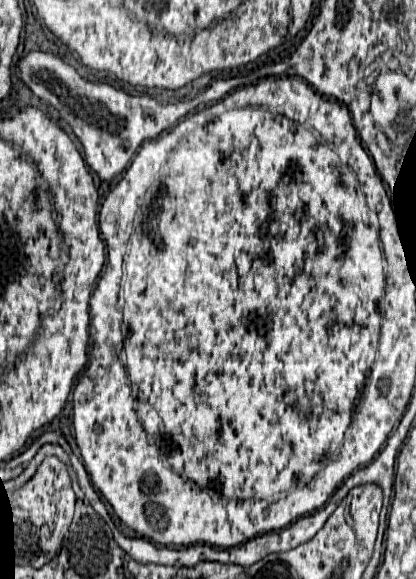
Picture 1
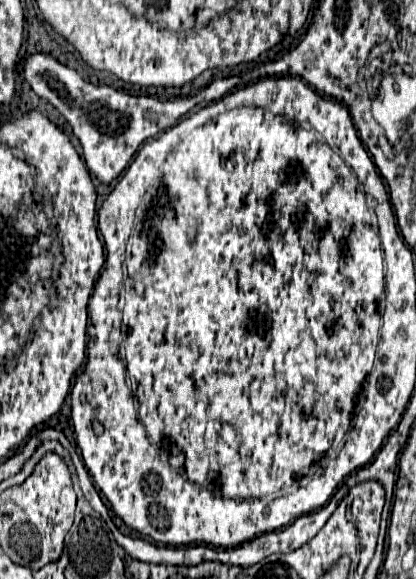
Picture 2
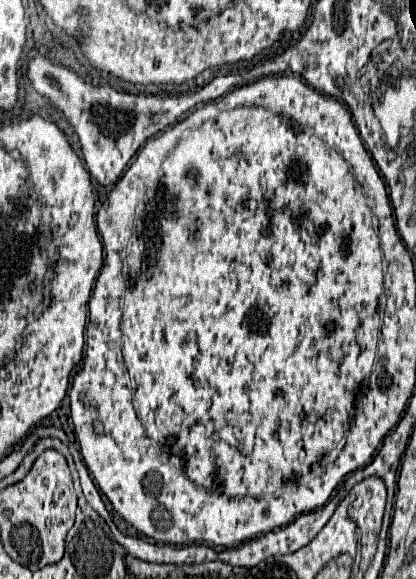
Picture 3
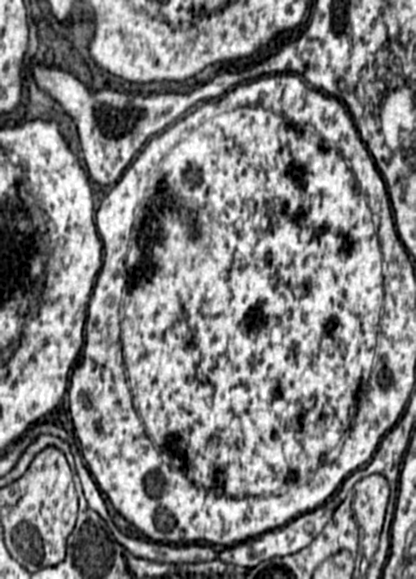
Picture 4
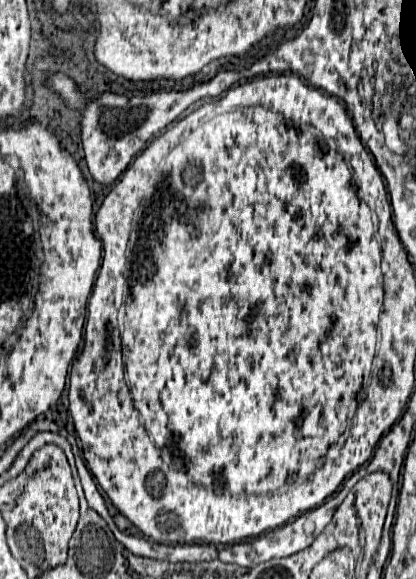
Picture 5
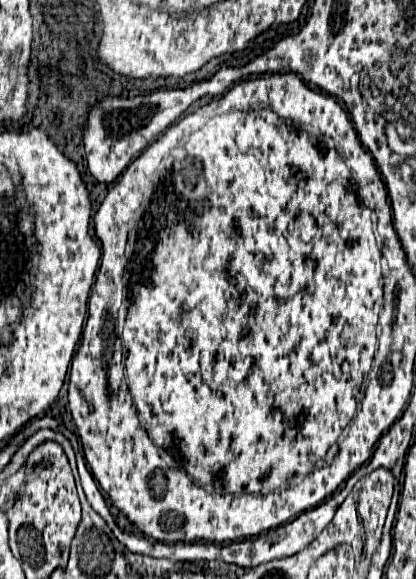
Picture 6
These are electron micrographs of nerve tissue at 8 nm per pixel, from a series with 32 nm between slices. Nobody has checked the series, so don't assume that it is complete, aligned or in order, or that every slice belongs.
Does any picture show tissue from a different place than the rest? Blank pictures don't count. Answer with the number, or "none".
none

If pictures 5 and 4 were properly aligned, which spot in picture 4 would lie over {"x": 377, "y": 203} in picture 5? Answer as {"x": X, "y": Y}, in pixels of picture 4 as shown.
{"x": 377, "y": 203}

